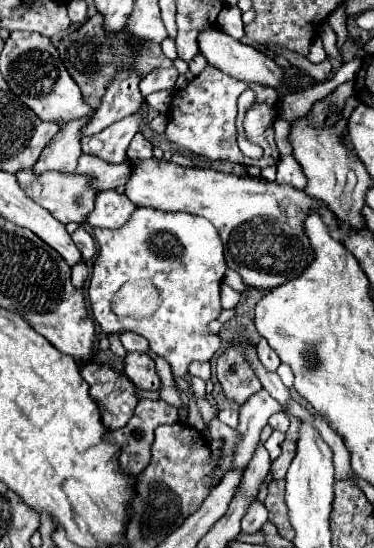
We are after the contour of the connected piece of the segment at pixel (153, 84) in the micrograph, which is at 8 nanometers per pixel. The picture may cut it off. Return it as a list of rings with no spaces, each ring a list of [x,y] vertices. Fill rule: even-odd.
[[[175,67],[151,71],[147,77],[141,79],[141,85],[139,85],[143,97],[147,97],[149,93],[155,93],[155,91],[173,91],[173,89],[175,89],[177,75],[179,75],[179,73],[177,73]]]

